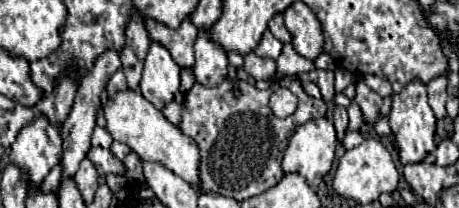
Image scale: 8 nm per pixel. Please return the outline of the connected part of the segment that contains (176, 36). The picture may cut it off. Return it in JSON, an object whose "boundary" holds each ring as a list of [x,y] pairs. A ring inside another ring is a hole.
{"boundary":[[[152,18],[146,20],[146,26],[148,26],[150,40],[166,46],[168,52],[172,54],[174,62],[180,68],[194,66],[194,42],[196,42],[198,28],[190,20],[184,20],[180,24],[180,28],[176,28],[176,30],[172,30],[172,28],[168,28]]]}

